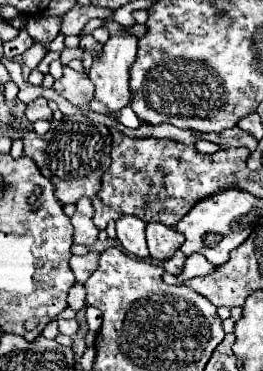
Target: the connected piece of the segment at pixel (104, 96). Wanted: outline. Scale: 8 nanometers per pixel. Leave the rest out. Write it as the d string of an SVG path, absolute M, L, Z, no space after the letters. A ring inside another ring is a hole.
M110 37L104 43L104 53L94 59L92 69L88 73L94 83L94 99L104 103L108 115L116 119L116 115L130 103L128 89L128 69L136 57L136 37Z

